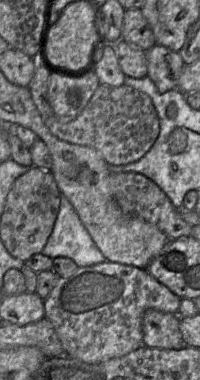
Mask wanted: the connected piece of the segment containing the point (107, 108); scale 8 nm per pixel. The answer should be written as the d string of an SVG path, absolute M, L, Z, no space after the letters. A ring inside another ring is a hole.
M36 59L36 69L29 85L32 100L43 123L58 139L96 149L110 165L127 165L141 159L155 143L159 117L151 98L144 92L122 85L100 84L85 108L72 120L62 121L48 102L48 81L51 73L45 62Z

